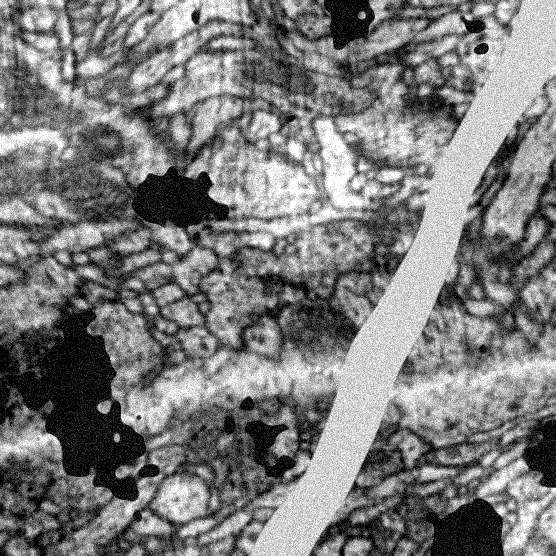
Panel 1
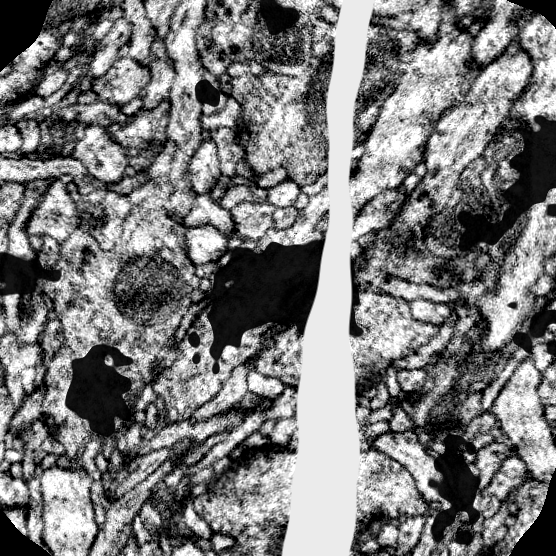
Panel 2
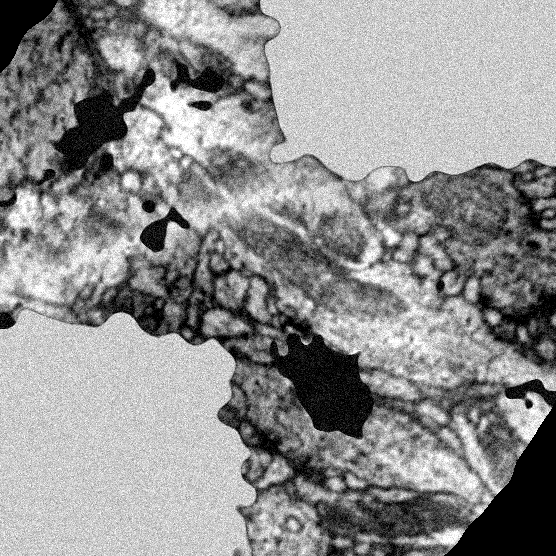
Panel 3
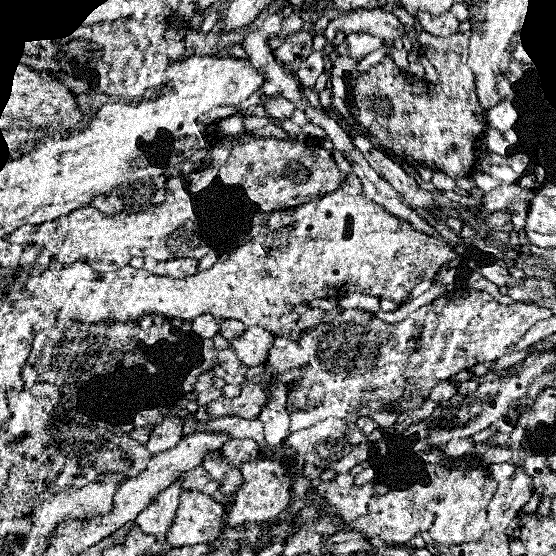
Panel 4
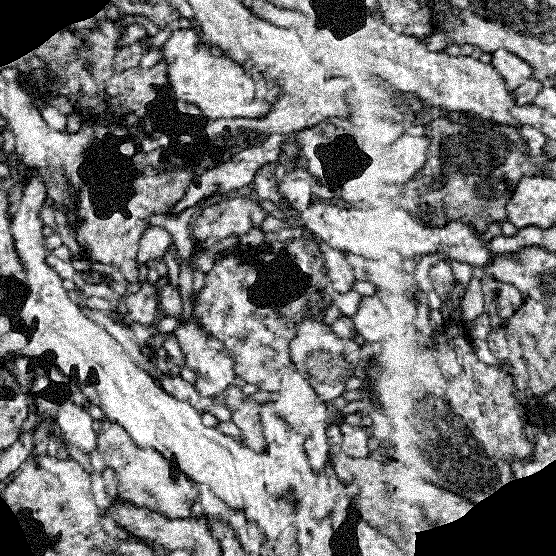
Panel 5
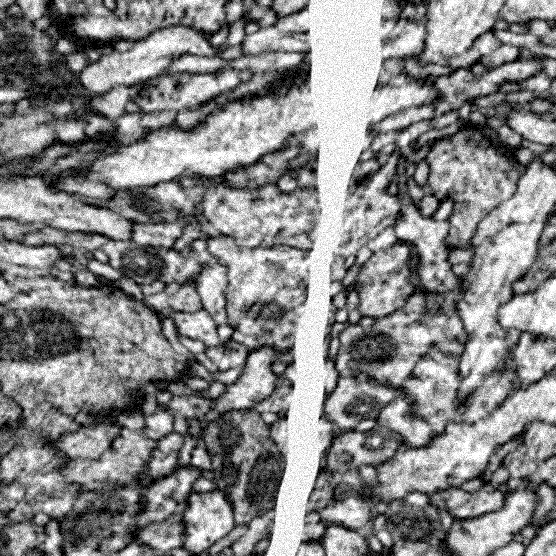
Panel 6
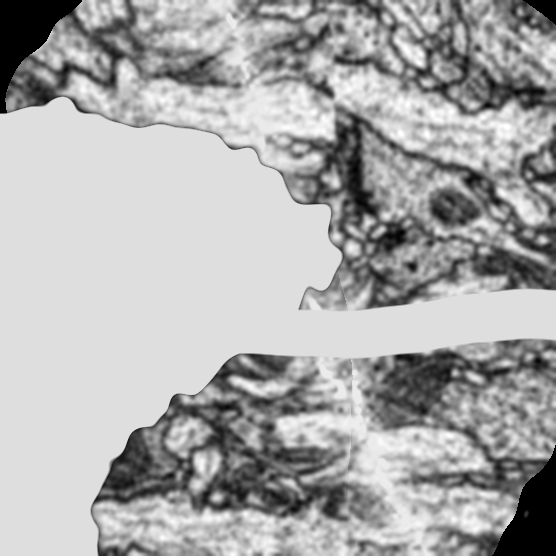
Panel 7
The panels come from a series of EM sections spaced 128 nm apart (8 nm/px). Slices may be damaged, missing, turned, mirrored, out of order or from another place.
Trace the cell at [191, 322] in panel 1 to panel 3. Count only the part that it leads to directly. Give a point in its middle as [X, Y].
[229, 289]

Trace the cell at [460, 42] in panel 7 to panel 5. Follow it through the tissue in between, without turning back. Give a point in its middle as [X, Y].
[6, 463]

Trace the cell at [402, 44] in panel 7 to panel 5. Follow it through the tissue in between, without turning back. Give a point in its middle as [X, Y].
[76, 424]

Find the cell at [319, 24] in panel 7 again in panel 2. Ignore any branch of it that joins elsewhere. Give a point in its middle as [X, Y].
[515, 407]

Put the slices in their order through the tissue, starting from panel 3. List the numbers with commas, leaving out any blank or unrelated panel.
3, 4, 2, 1, 6, 5, 7

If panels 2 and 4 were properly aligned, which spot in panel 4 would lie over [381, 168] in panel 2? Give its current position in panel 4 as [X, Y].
[144, 289]

